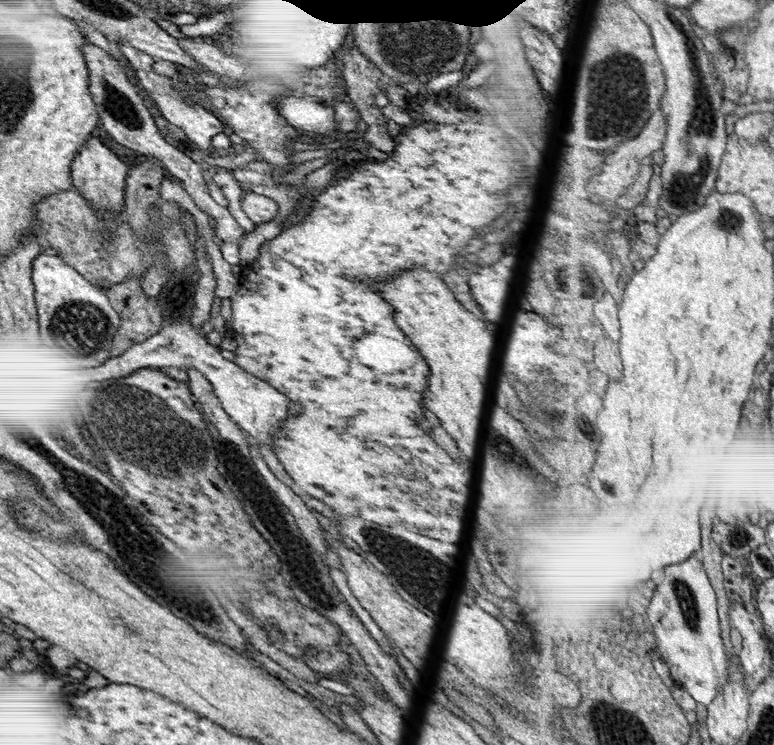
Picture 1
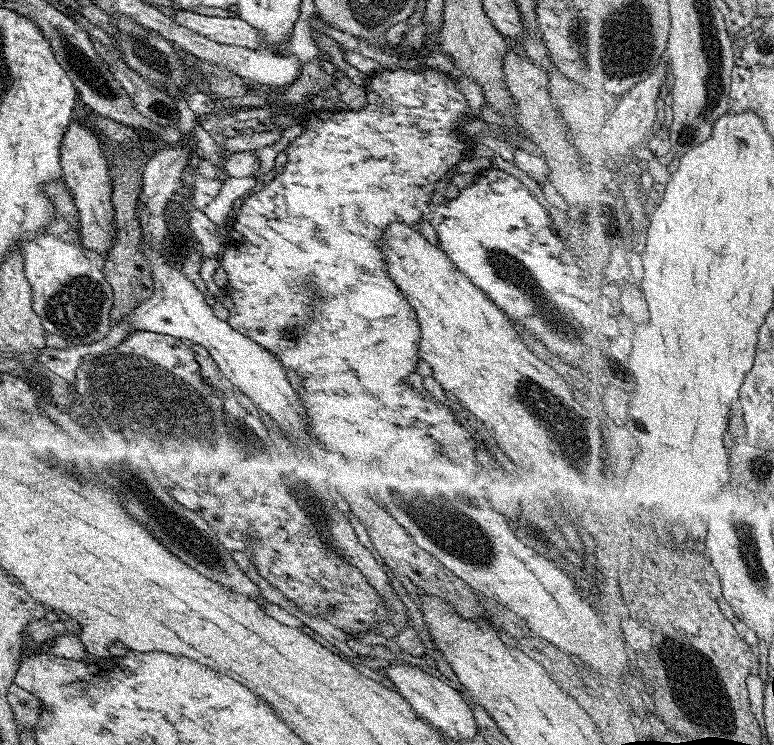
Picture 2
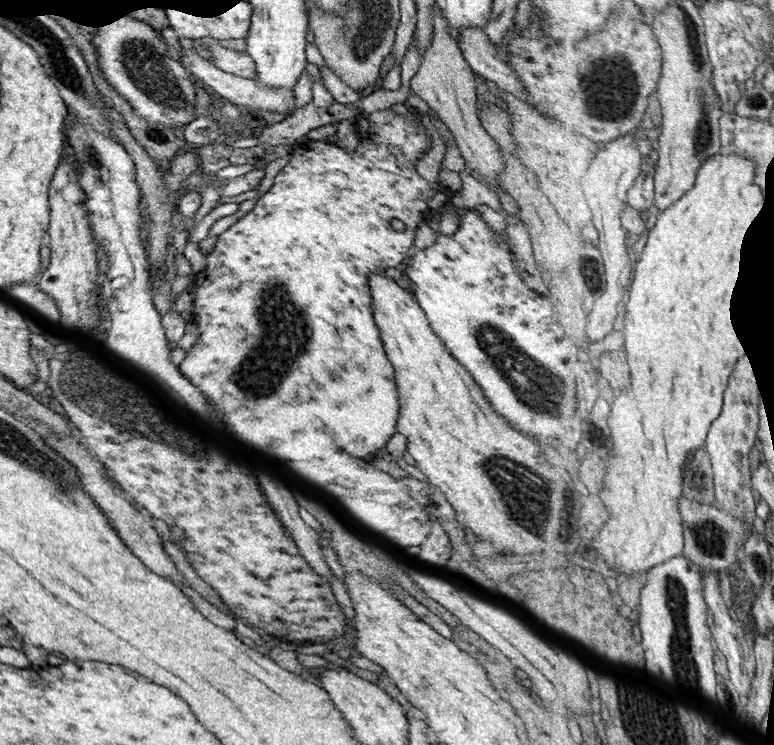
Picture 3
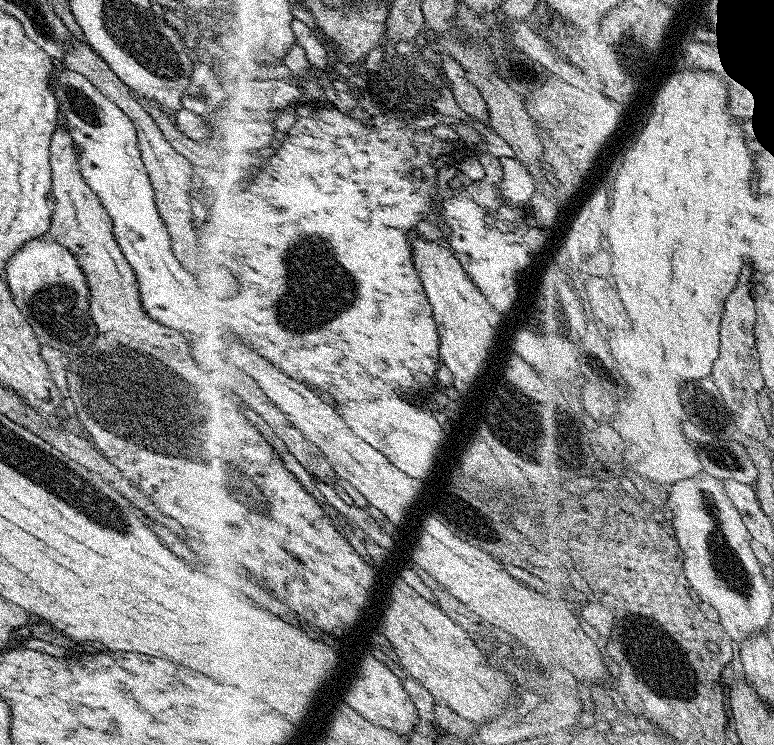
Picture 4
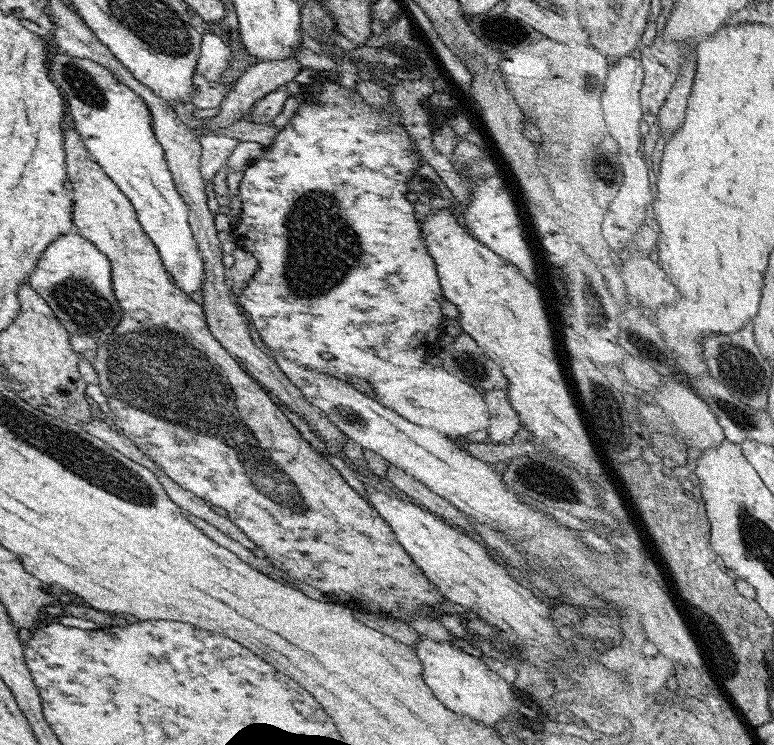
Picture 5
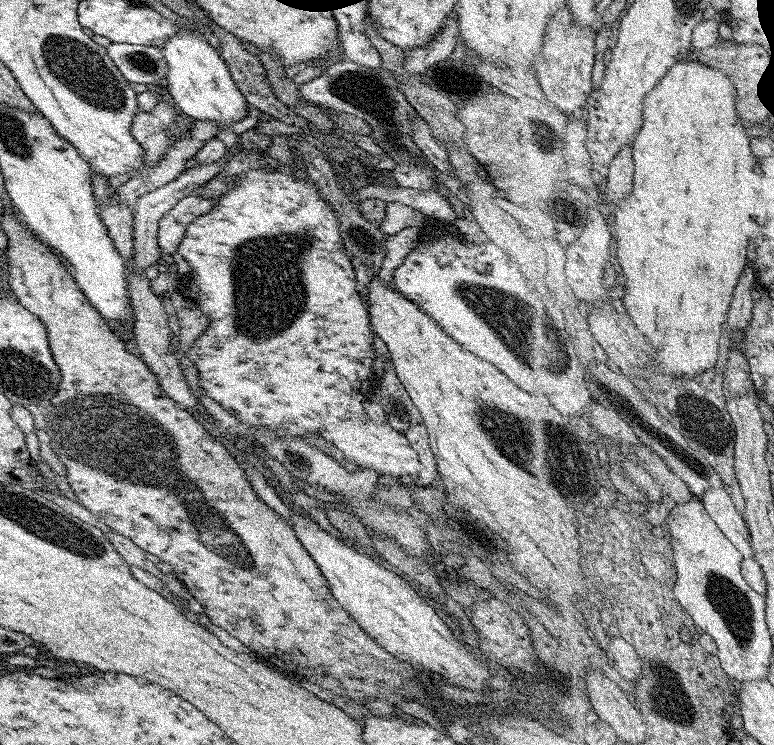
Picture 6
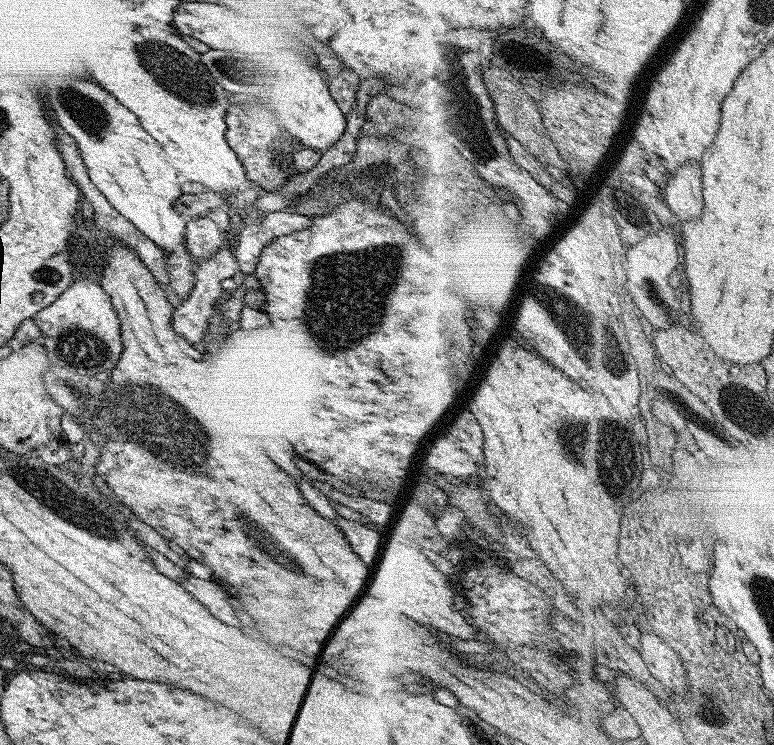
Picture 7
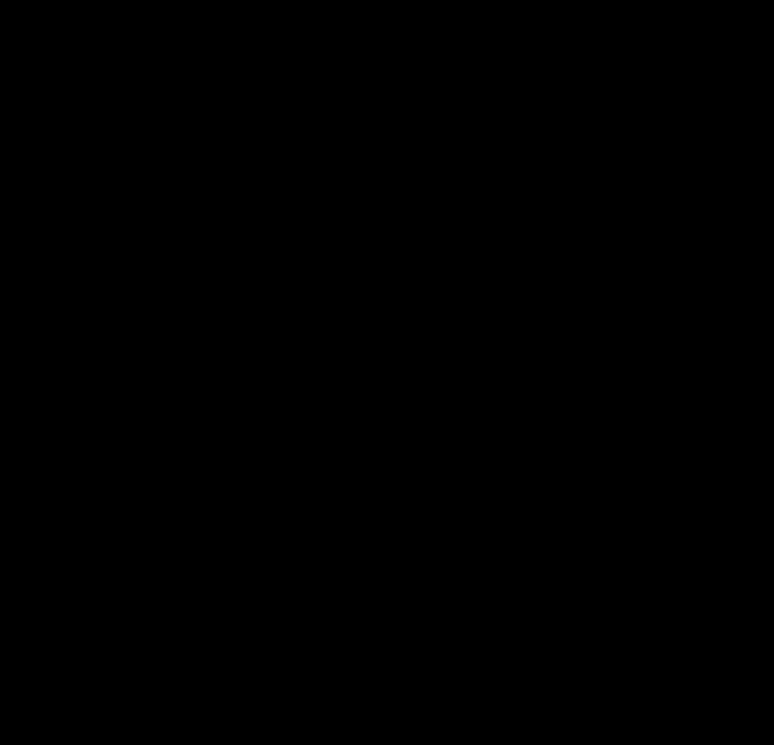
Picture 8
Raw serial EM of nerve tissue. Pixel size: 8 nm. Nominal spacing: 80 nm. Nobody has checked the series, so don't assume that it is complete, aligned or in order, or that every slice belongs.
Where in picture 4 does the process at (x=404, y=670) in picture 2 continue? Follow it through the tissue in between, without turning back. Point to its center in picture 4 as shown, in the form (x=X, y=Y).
(x=368, y=687)

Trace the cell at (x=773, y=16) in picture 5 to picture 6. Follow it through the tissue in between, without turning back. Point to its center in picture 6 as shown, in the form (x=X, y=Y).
(x=750, y=67)

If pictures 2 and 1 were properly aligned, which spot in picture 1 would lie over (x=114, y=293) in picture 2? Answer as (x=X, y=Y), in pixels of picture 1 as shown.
(x=120, y=323)

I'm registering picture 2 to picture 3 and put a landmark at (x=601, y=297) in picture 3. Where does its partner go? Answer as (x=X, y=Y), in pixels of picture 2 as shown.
(x=624, y=243)

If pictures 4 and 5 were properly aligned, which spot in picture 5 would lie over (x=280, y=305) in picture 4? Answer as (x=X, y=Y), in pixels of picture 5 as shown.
(x=289, y=277)

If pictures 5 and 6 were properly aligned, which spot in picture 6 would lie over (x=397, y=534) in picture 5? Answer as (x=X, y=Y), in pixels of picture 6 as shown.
(x=338, y=588)

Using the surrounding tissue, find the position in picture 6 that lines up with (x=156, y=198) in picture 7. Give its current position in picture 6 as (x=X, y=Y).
(x=69, y=204)

